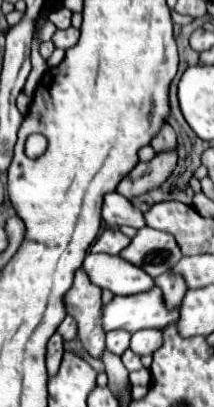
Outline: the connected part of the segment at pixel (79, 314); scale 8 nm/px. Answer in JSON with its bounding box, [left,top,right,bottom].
[64,268,104,358]

